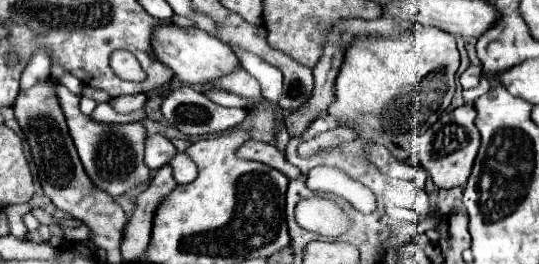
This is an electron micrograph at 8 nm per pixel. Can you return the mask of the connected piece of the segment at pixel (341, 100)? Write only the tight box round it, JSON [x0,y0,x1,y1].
[328,24,460,160]

